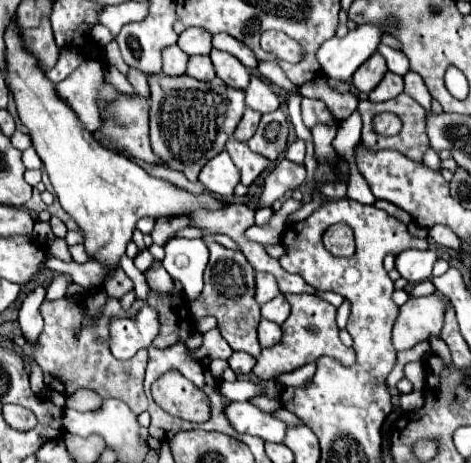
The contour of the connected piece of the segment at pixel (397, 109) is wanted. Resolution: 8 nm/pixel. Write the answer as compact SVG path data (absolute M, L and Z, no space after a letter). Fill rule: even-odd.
M399 94L397 98L393 100L387 100L387 102L371 102L371 100L359 100L359 106L357 106L361 118L363 118L363 130L361 130L361 142L357 144L359 148L367 148L371 152L377 152L377 150L397 150L401 154L405 154L407 158L411 158L413 162L423 162L423 156L429 148L427 144L427 134L423 132L423 114L425 114L425 108L419 106L413 98L409 98L407 94ZM377 112L393 112L397 114L401 120L403 120L403 128L399 132L399 136L393 136L393 138L383 138L383 136L377 136L371 128L371 118L377 114Z

